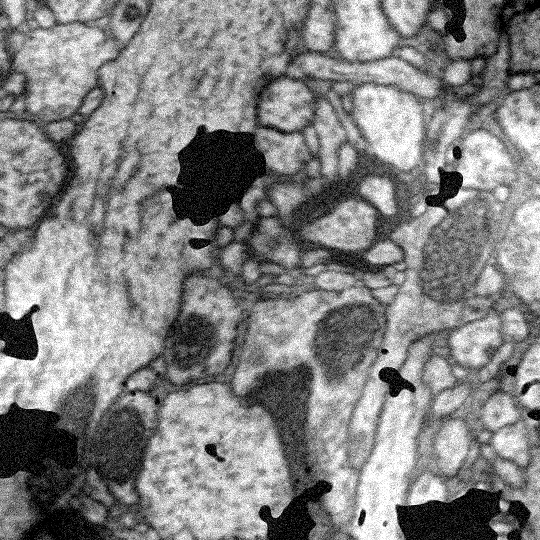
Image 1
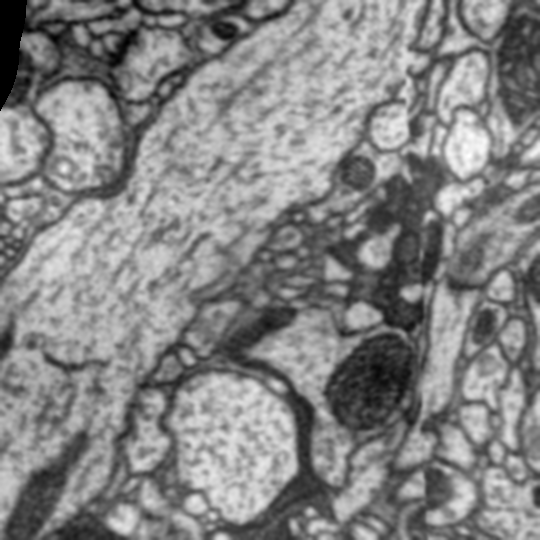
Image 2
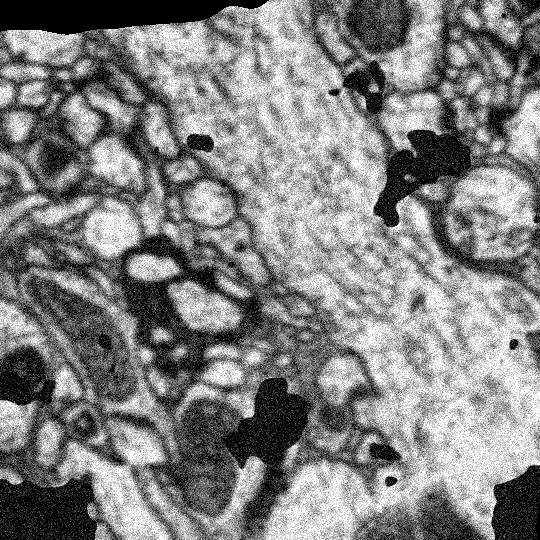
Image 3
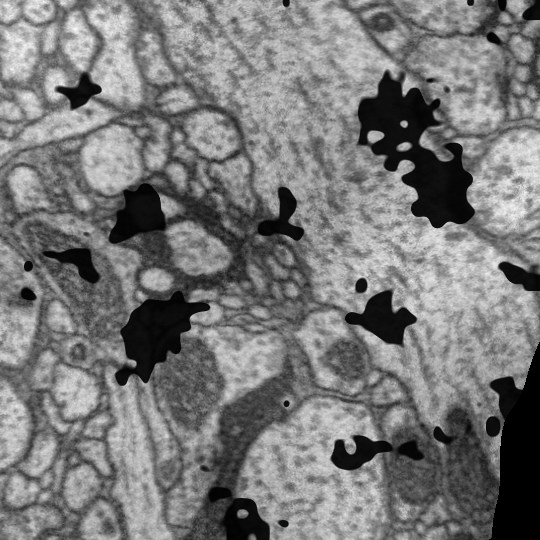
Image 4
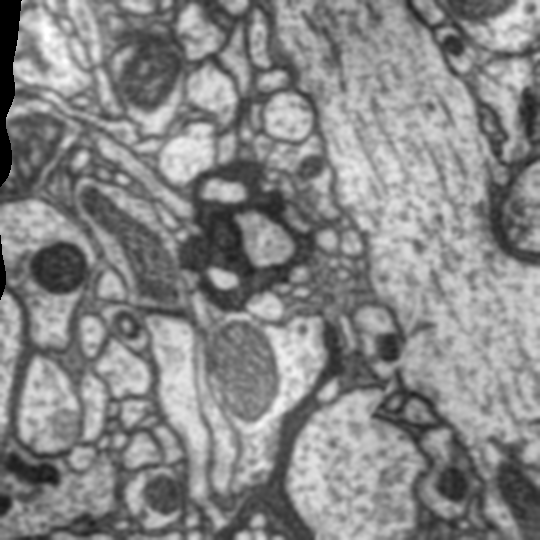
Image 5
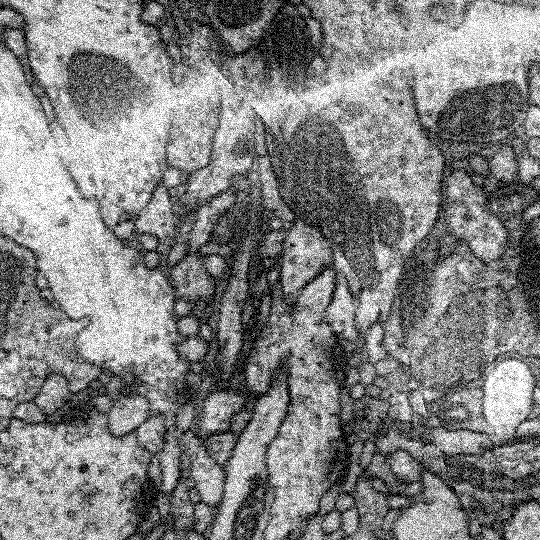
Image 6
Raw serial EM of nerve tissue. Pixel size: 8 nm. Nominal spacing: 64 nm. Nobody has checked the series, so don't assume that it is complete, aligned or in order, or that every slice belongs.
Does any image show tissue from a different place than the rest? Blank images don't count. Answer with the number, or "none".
6

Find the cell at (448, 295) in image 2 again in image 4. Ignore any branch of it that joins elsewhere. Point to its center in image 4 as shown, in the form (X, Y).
(140, 501)

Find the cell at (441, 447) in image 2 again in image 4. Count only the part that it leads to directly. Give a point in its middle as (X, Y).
(81, 484)

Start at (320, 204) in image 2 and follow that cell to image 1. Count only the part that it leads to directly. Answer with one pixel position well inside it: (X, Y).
(281, 152)

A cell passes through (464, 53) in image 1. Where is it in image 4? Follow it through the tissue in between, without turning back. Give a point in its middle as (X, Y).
(18, 46)

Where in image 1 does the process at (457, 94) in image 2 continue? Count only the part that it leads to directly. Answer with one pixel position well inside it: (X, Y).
(363, 32)

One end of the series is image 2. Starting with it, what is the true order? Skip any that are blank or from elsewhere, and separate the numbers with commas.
2, 5, 3, 4, 1

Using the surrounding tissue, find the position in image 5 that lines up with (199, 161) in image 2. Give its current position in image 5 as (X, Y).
(442, 179)

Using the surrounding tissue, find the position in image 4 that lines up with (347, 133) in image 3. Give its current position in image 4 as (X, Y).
(368, 74)

